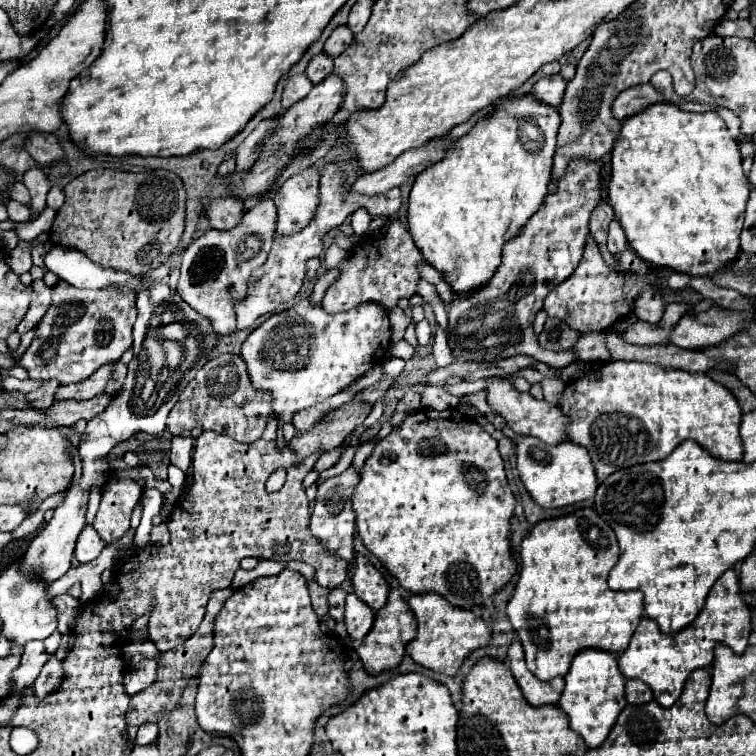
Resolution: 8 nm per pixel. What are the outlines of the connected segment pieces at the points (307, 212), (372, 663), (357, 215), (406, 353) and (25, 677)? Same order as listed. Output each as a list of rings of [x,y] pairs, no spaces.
[[[308,168],[290,176],[280,186],[274,196],[274,204],[278,208],[276,238],[302,230],[302,226],[314,218],[314,208],[318,204],[318,180],[318,170]]]
[[[392,590],[390,600],[386,602],[386,608],[382,608],[382,612],[376,612],[374,628],[360,642],[354,642],[352,646],[358,652],[366,672],[372,676],[378,676],[384,670],[392,670],[400,666],[406,654],[406,644],[410,644],[410,640],[416,638],[416,630],[418,630],[418,624],[414,620],[414,614],[410,612],[410,606],[400,598],[398,590]]]
[[[364,208],[356,210],[356,212],[352,214],[352,228],[354,228],[354,234],[366,234],[366,232],[368,232],[368,226],[370,226],[370,220],[372,220],[372,216],[370,216]]]
[[[400,340],[400,342],[392,344],[392,354],[398,358],[404,358],[404,360],[410,360],[414,354],[414,348],[406,340]]]
[[[32,640],[30,644],[26,644],[26,650],[22,654],[22,660],[20,660],[20,666],[12,672],[12,678],[10,678],[10,692],[16,694],[28,686],[34,684],[34,680],[38,678],[42,666],[46,664],[48,660],[48,654],[44,650],[44,642],[42,640]]]

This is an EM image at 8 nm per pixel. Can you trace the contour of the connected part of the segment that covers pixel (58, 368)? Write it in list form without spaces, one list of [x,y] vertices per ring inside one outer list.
[[[58,282],[52,290],[52,304],[36,326],[36,336],[30,348],[18,360],[18,364],[28,370],[30,380],[56,378],[62,384],[76,384],[90,378],[100,366],[120,360],[120,356],[132,346],[136,296],[78,290],[62,282]]]

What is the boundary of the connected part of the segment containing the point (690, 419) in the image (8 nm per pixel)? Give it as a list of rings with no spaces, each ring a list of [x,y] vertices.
[[[614,360],[606,362],[600,368],[592,368],[584,374],[584,378],[570,382],[560,398],[560,408],[570,418],[566,426],[570,440],[578,446],[584,446],[590,452],[590,458],[594,460],[598,472],[598,480],[606,480],[612,472],[622,468],[664,460],[684,440],[698,442],[714,458],[726,462],[742,460],[744,456],[740,438],[742,408],[728,388],[714,382],[706,374],[662,368],[658,364]]]

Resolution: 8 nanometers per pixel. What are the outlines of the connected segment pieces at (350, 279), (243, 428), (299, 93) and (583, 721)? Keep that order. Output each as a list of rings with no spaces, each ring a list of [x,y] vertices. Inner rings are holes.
[[[392,222],[382,238],[368,238],[366,242],[358,244],[352,258],[340,264],[342,274],[322,298],[324,310],[330,314],[342,310],[346,312],[362,302],[376,302],[386,310],[394,308],[398,298],[410,298],[416,292],[416,284],[420,280],[416,262],[420,260],[422,254],[416,250],[410,232],[400,222]]]
[[[234,358],[234,360],[238,360],[238,362],[234,362],[234,366],[242,364],[242,368],[214,368],[214,360],[210,360],[204,368],[200,368],[196,372],[196,378],[186,386],[186,390],[180,394],[176,406],[170,412],[168,424],[170,424],[170,432],[174,436],[180,436],[182,430],[192,430],[192,428],[222,432],[244,444],[250,444],[250,442],[258,440],[258,436],[262,436],[262,428],[266,426],[266,416],[270,416],[270,412],[272,412],[270,396],[266,396],[264,392],[254,392],[248,372],[244,368],[244,360],[242,358]]]
[[[298,74],[298,76],[292,76],[286,86],[284,86],[284,94],[282,94],[282,108],[290,108],[294,102],[302,100],[310,90],[312,90],[312,82],[308,80],[306,74]]]
[[[582,650],[570,666],[570,672],[566,674],[566,688],[562,692],[560,708],[570,718],[570,728],[578,732],[588,748],[602,746],[602,740],[610,734],[612,726],[616,724],[618,712],[626,708],[624,698],[624,684],[626,678],[622,676],[618,668],[618,658],[612,652],[602,650]]]

